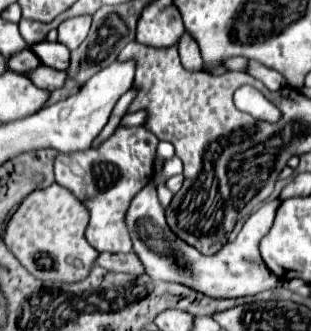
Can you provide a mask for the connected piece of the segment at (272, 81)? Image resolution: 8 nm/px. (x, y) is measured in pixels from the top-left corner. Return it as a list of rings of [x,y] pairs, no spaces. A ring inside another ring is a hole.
[[[249,62],[249,74],[259,78],[269,90],[281,90],[287,84],[283,74],[279,74],[277,70],[271,70],[267,66],[261,66],[259,62]]]

